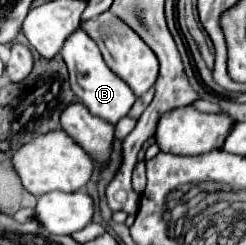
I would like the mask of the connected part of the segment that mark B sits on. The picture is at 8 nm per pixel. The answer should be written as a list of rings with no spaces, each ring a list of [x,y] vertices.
[[[78,28],[64,44],[62,48],[62,58],[68,66],[68,74],[70,74],[70,86],[74,88],[74,94],[78,98],[78,102],[82,102],[94,116],[108,120],[110,124],[116,124],[120,118],[124,118],[128,114],[128,110],[132,108],[132,104],[136,102],[134,92],[130,90],[130,86],[118,78],[102,60],[102,54],[96,46],[96,42],[82,30]]]

